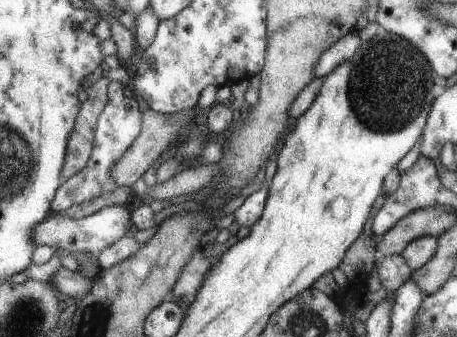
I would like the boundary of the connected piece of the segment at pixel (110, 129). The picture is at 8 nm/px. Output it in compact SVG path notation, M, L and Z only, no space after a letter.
M109 82L107 106L104 106L102 113L95 125L93 148L87 165L74 174L56 190L55 197L51 201L51 214L59 214L70 206L79 205L82 202L94 199L100 194L114 191L117 187L111 180L111 167L119 161L120 156L132 145L132 142L139 137L142 129L142 111L139 110L137 100L122 90L122 84Z

